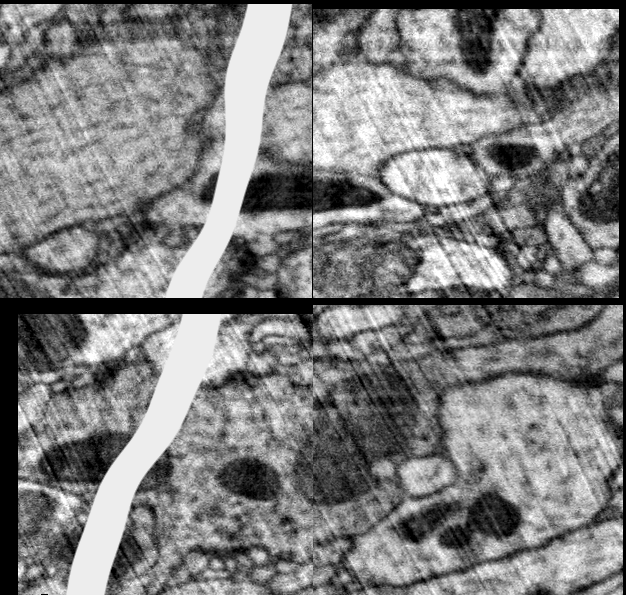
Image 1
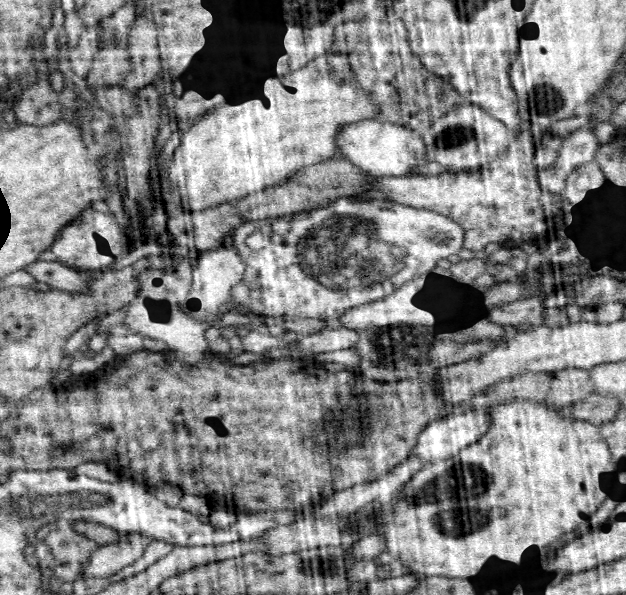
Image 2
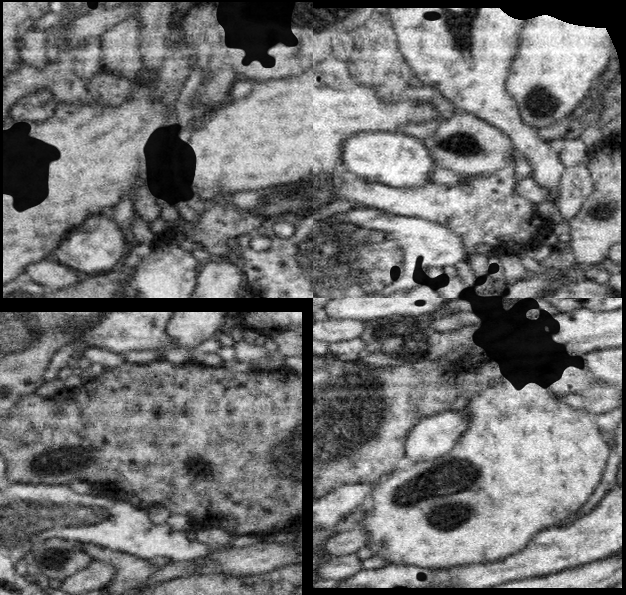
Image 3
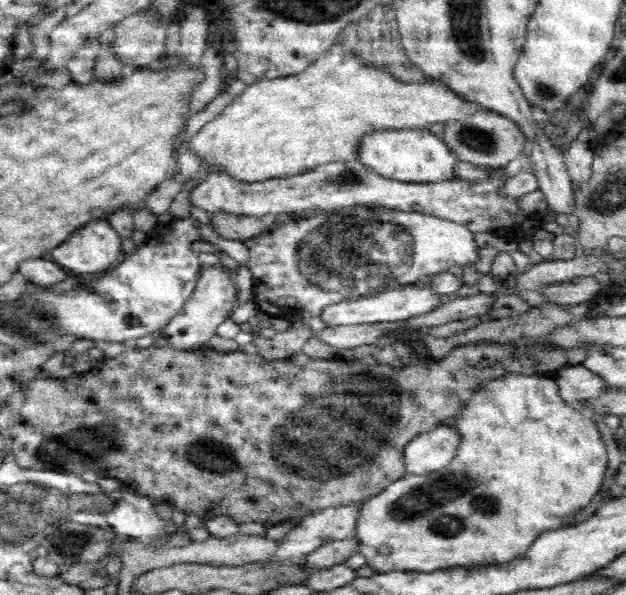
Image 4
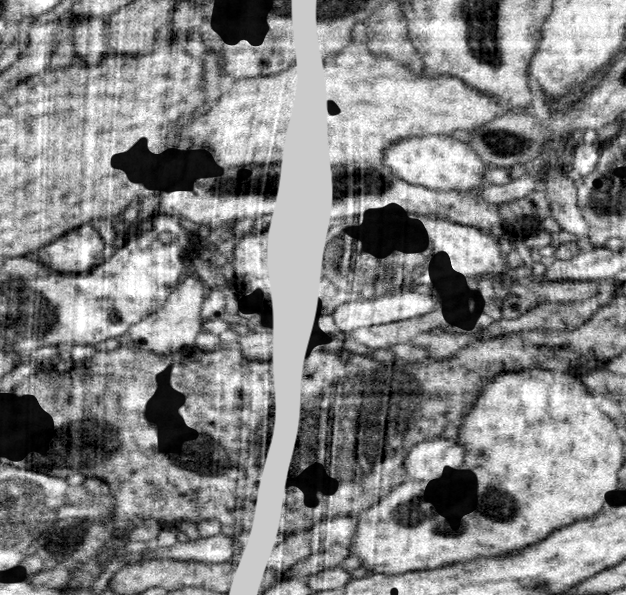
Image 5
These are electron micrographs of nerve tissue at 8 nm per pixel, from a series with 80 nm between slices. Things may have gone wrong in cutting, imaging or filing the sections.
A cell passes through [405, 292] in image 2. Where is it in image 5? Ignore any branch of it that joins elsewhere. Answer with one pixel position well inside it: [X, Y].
[395, 307]

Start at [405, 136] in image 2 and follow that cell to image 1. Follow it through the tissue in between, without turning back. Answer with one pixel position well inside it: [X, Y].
[436, 177]

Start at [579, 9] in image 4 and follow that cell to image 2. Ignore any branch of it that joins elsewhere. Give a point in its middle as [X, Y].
[568, 46]

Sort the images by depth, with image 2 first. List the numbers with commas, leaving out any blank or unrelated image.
2, 3, 4, 5, 1

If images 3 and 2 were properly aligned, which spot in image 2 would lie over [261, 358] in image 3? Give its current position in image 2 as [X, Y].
[272, 344]

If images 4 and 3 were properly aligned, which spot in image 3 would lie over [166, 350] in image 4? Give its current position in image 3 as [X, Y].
[155, 364]

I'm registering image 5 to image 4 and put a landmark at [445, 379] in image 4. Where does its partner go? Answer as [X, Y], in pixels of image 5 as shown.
[463, 381]

